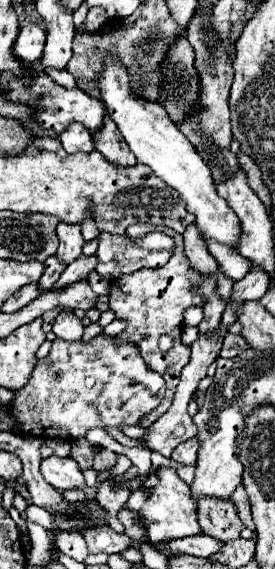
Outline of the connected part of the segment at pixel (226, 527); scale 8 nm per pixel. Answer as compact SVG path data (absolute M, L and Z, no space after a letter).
M198 498L198 522L204 534L222 542L236 540L244 530L232 500L220 502L220 498Z

